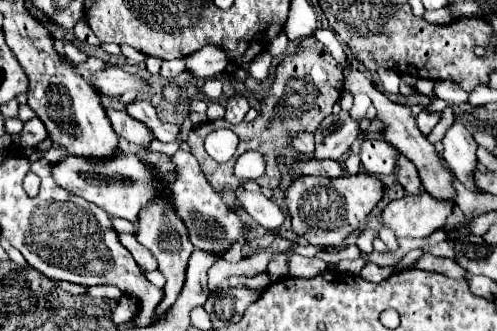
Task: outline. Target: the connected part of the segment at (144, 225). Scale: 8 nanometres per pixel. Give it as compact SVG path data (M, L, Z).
M155 201L151 203L145 211L141 211L139 217L139 225L137 225L137 241L147 247L153 257L159 263L159 271L165 275L167 283L163 287L163 299L161 299L161 307L157 309L157 315L163 315L179 297L181 287L185 283L185 269L187 269L187 261L191 251L195 249L187 237L187 229L183 225L181 219L177 219L177 213L173 211L173 205L167 201Z

